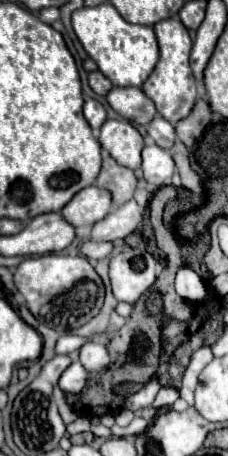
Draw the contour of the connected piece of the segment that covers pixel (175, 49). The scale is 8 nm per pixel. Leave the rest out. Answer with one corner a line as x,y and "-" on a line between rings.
168,18
162,20
154,26
158,46
160,46
160,60
154,68
154,72
148,76
148,80
142,84
144,94
156,104
158,114
162,114
170,124
176,124
178,120
186,118
196,102
196,78
192,76
190,70
190,50
192,50
192,40
188,36
188,30
178,18

